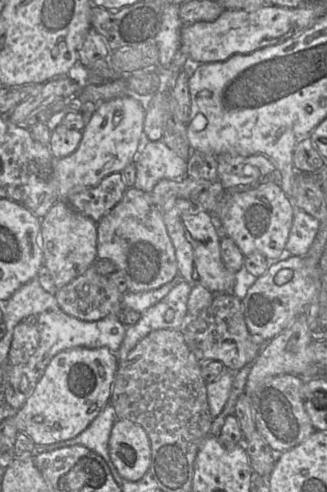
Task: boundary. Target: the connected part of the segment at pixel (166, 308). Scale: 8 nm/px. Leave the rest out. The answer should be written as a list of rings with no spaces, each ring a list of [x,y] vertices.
[[[186,281],[176,285],[164,298],[153,306],[147,308],[141,314],[139,321],[127,327],[123,342],[116,352],[118,360],[125,360],[128,353],[136,346],[136,344],[147,336],[150,332],[157,329],[172,329],[182,330],[189,319],[189,313],[187,310],[187,301],[192,289],[192,285]]]

